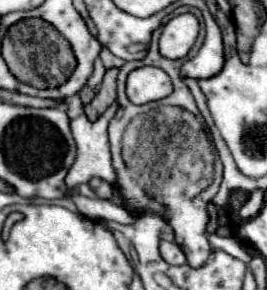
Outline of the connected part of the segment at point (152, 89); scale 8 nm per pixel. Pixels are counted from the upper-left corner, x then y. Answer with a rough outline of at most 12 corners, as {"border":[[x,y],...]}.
{"border":[[158,67],[128,75],[126,93],[136,105],[172,93],[172,81]]}

